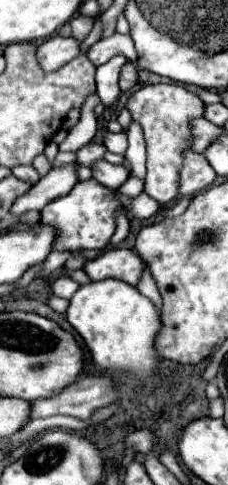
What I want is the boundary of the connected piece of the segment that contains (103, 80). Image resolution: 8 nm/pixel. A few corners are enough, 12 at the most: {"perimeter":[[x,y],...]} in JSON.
{"perimeter":[[115,55],[97,67],[97,95],[105,107],[119,97],[119,71],[127,63]]}

